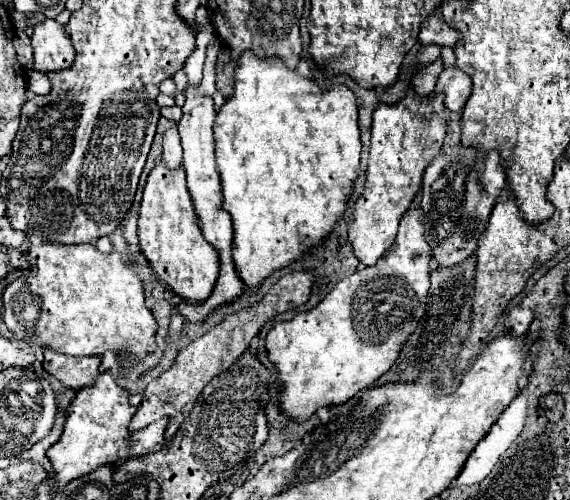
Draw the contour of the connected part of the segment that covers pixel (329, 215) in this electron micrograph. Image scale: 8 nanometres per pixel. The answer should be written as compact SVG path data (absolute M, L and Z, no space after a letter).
M244 50L234 66L234 92L224 100L224 106L218 110L214 120L214 142L216 142L216 166L222 180L222 194L224 194L224 208L232 216L234 224L234 260L236 270L240 272L240 278L244 284L256 288L268 274L272 274L276 268L282 268L290 264L292 260L300 258L310 246L318 244L336 224L336 220L342 216L346 208L346 198L352 190L352 182L358 176L360 168L360 132L358 132L358 108L356 108L356 96L346 84L334 84L328 92L322 92L318 82L314 78L306 78L296 70L290 70L286 62L280 56L264 56L260 58L254 50Z

